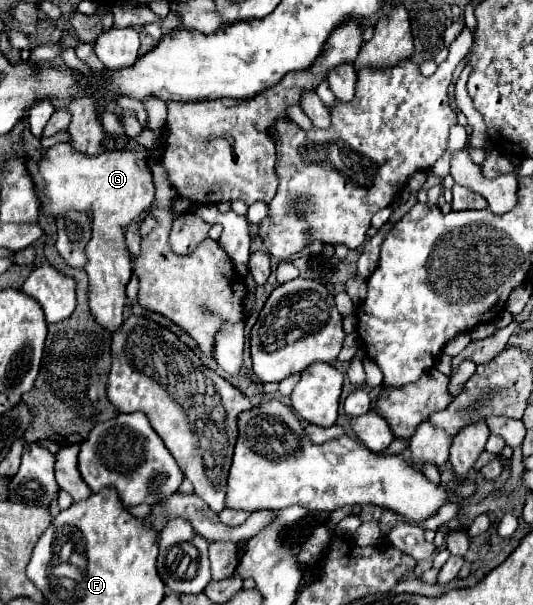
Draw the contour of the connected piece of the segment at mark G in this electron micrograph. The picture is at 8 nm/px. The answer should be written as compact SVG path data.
M71 144L51 146L41 164L25 156L25 168L33 180L43 214L51 220L65 216L69 210L87 214L91 222L91 240L87 248L87 276L89 276L89 308L95 320L109 332L115 332L123 322L125 286L131 278L131 256L125 246L123 228L131 224L153 202L153 180L141 154L125 150L107 150L101 156L89 158Z

